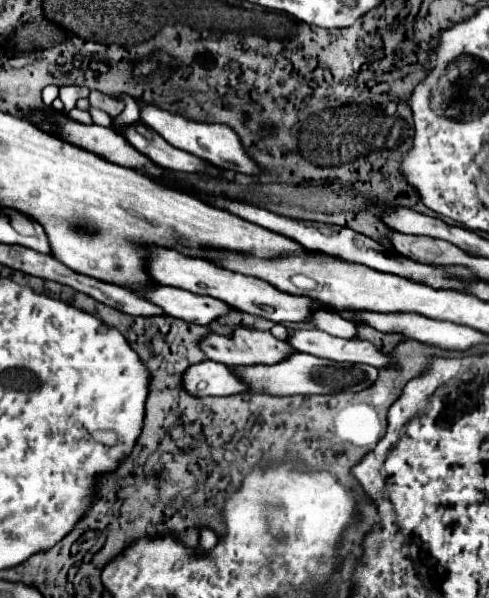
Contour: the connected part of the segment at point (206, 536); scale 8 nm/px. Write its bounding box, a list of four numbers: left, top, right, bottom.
[199,528,217,550]

